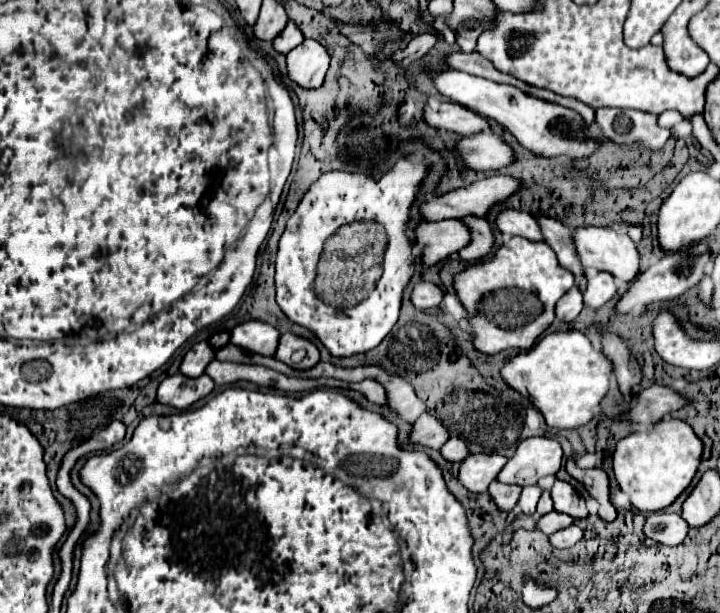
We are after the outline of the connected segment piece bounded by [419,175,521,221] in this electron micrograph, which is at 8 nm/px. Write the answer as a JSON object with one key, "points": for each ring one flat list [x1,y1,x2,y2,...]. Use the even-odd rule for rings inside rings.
{"points":[[491,175,487,179,481,179,481,181,475,181,463,189,457,189,457,191,451,191,447,195,441,195,441,197,435,197,435,199,429,199,425,201,419,209,423,213,423,217,427,221,441,221,441,219,461,219,465,215,473,215,473,217,487,217,487,213,499,205,499,203,505,203,513,193,517,193,521,189,521,181,515,179,513,175]]}

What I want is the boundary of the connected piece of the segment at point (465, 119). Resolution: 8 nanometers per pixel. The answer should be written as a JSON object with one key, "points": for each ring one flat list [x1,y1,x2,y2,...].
{"points":[[443,101,439,109,433,109,431,105,427,105,425,121,439,131,453,131,457,135,473,135,489,129,489,121,485,117,453,101]]}

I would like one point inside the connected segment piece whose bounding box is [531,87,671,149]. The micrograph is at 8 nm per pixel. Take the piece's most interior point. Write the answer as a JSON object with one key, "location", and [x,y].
{"location":[620,125]}

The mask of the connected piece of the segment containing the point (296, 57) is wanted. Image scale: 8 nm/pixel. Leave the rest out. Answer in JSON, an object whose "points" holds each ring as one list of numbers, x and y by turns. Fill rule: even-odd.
{"points":[[305,39,287,53,287,75,301,87,319,87,329,69,327,47,315,39]]}

